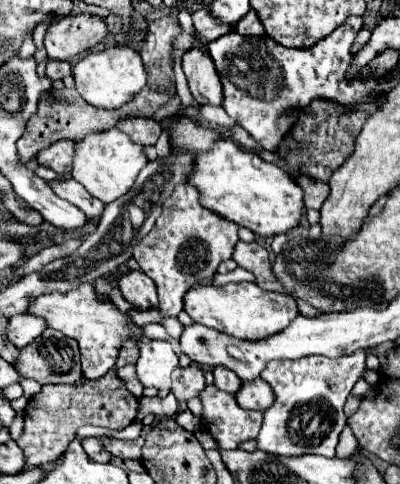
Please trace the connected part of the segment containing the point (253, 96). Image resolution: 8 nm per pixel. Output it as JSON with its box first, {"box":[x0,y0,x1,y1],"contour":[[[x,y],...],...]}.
{"box":[209,18,383,150],"contour":[[[347,18],[347,22],[343,22],[343,26],[339,26],[333,34],[329,34],[325,40],[321,40],[319,44],[307,48],[307,50],[295,50],[295,48],[283,48],[281,44],[277,44],[273,38],[267,36],[241,36],[237,32],[229,32],[221,38],[217,38],[215,42],[209,44],[209,54],[217,66],[217,72],[221,76],[221,84],[223,84],[223,108],[225,112],[239,124],[243,126],[265,150],[277,150],[279,142],[283,140],[283,136],[279,134],[277,128],[277,118],[287,110],[303,110],[303,106],[307,106],[307,102],[311,102],[311,98],[331,98],[331,102],[343,102],[343,104],[353,104],[353,102],[363,102],[365,96],[369,94],[369,90],[383,78],[369,78],[369,80],[345,80],[345,70],[349,68],[353,56],[349,54],[351,46],[353,46],[353,28],[361,28],[363,26],[363,18]]]}

